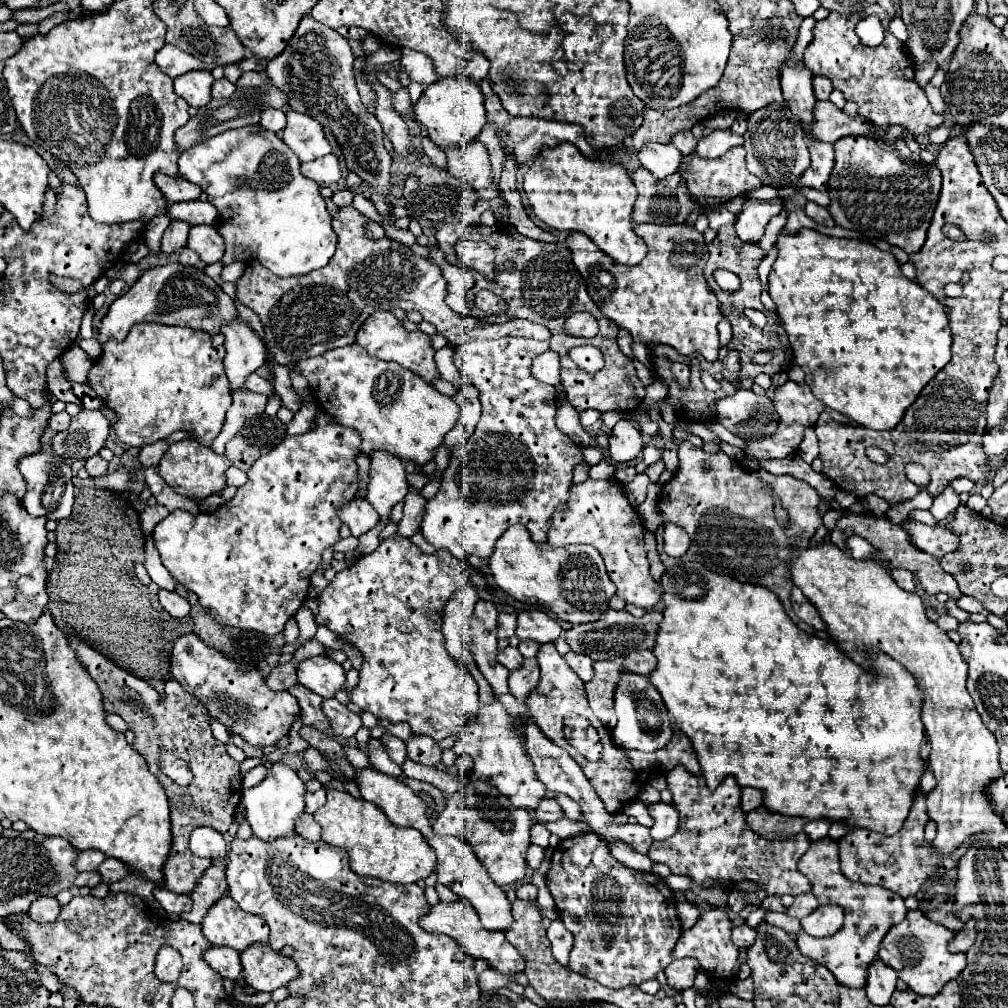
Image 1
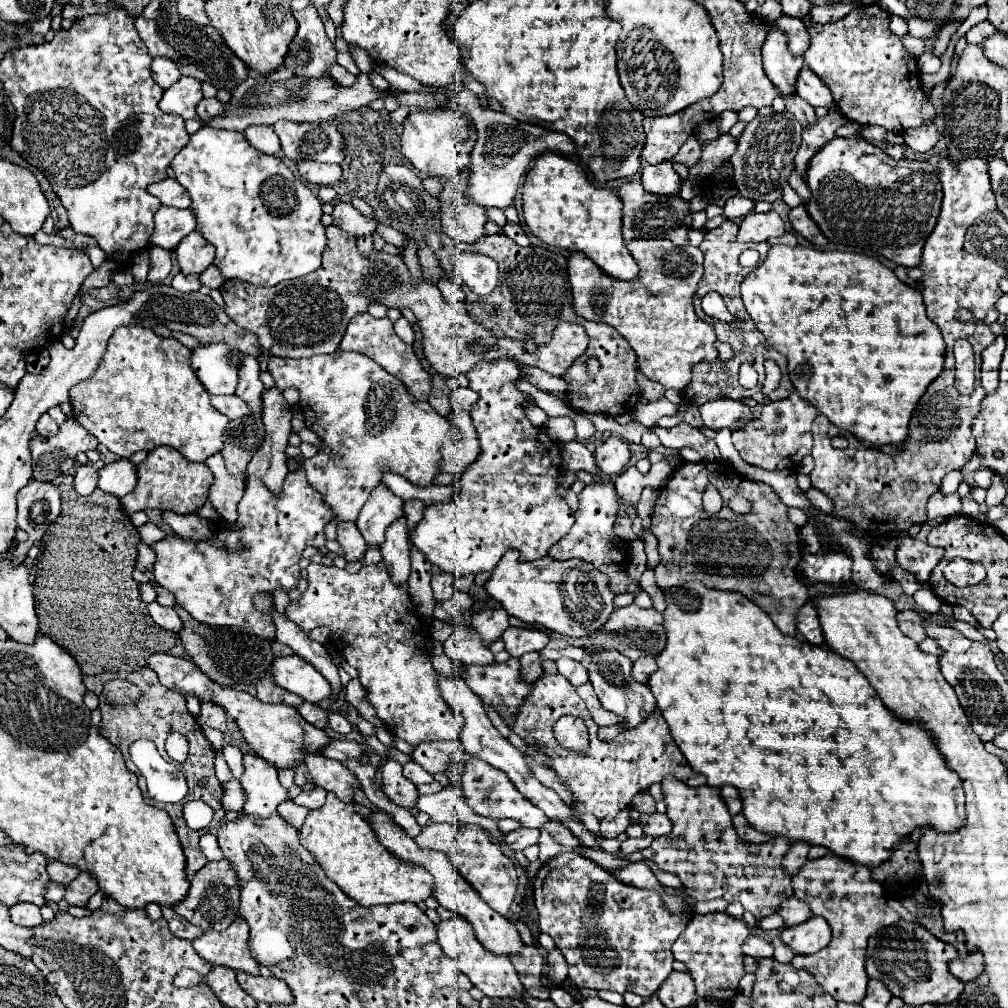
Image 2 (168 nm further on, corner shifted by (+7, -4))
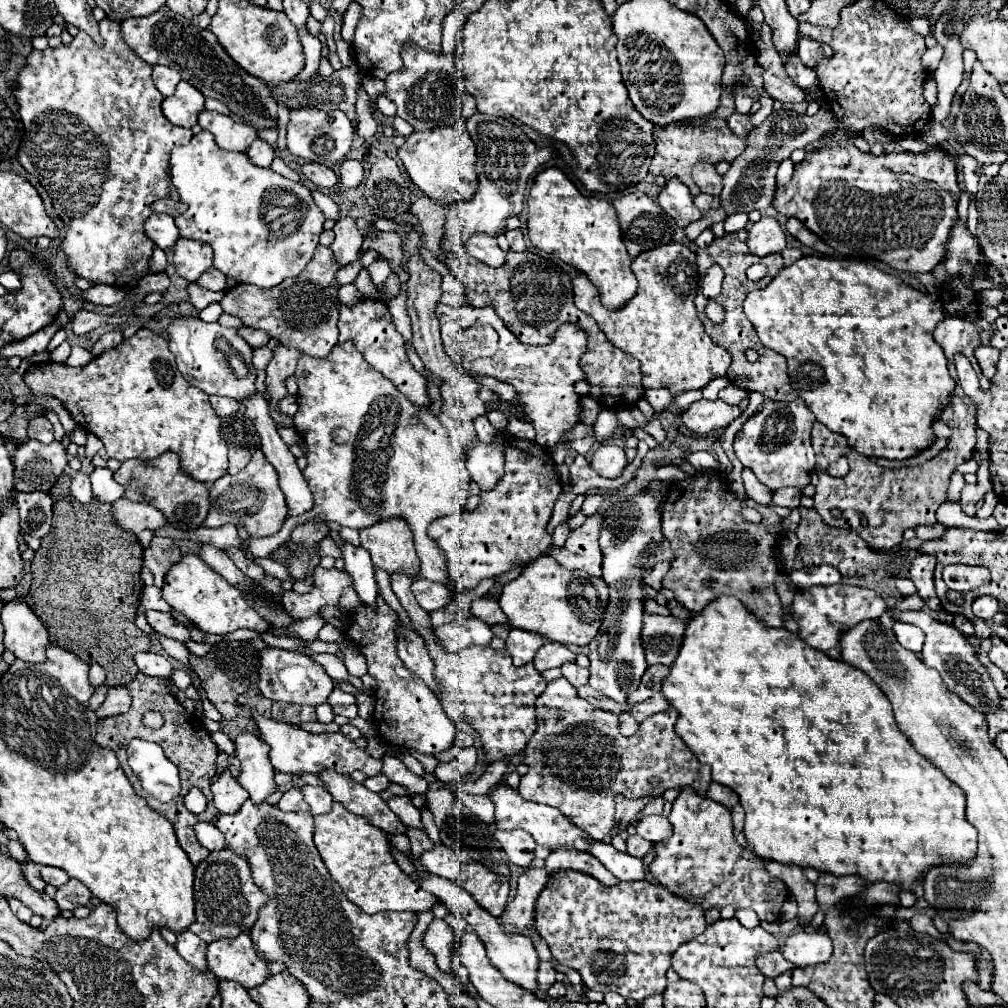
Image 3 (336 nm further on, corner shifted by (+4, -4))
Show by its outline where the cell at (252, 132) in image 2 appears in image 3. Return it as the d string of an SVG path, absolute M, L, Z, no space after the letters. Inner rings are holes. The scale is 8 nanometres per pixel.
M256 138L250 144L250 148L246 150L246 156L252 160L252 164L256 164L260 168L268 168L272 164L272 160L274 160L274 148L268 142Z

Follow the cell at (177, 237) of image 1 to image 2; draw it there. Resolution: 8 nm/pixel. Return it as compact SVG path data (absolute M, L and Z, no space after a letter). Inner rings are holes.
M151 246L149 248L149 260L151 260L151 268L149 268L147 280L149 282L161 282L171 270L171 250Z

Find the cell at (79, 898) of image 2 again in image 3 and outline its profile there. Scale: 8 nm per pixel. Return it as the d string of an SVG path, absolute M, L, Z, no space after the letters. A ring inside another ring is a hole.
M70 878L54 894L54 900L60 906L60 910L74 910L78 906L86 906L90 902L90 898L92 898L90 890L76 878Z

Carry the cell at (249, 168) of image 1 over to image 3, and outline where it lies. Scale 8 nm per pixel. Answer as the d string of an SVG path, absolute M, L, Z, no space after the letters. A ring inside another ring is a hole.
M202 130L192 136L186 146L178 146L172 150L170 158L172 168L172 184L180 194L180 200L188 204L188 210L176 216L176 226L182 238L200 240L212 246L214 250L214 268L222 274L234 278L236 282L256 284L260 288L278 286L284 278L298 276L306 264L310 262L320 232L324 230L324 214L314 204L310 188L302 182L292 182L272 168L254 166L244 152L228 152L218 148L212 134Z

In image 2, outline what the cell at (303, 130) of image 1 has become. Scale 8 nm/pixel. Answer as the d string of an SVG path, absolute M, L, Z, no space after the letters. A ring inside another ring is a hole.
M279 120L275 134L281 140L281 148L287 158L299 160L317 160L339 164L343 158L343 138L337 132L337 126L331 122L285 122Z

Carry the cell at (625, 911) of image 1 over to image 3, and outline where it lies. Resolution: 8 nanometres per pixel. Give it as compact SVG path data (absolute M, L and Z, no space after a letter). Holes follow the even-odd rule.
M560 870L548 878L546 888L536 900L534 920L538 934L546 940L556 962L574 968L582 976L582 982L588 990L616 992L622 998L634 998L636 1002L664 992L668 984L666 972L670 968L674 950L680 944L694 940L706 928L704 912L700 908L694 908L686 900L670 894L660 884L640 880L602 886L596 878L574 870Z

